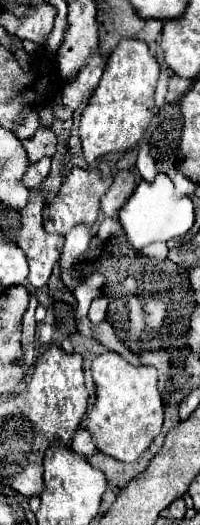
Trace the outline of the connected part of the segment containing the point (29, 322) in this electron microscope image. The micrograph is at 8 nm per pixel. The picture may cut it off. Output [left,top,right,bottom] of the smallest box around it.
[22,295,38,371]

